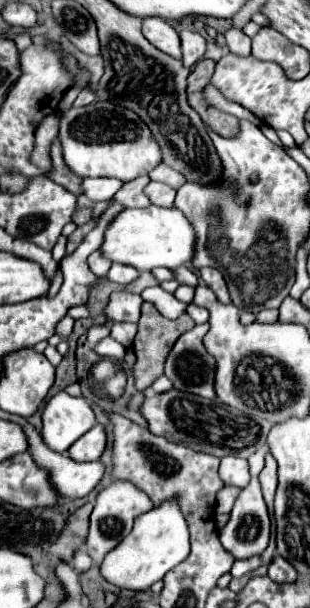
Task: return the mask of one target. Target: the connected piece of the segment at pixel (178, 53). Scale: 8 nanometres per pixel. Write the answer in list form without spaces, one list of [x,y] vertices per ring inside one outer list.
[[[146,17],[144,19],[144,27],[142,27],[144,37],[158,47],[160,51],[182,59],[182,49],[180,49],[180,37],[176,33],[176,29],[172,25],[168,25],[164,19],[158,17]]]

